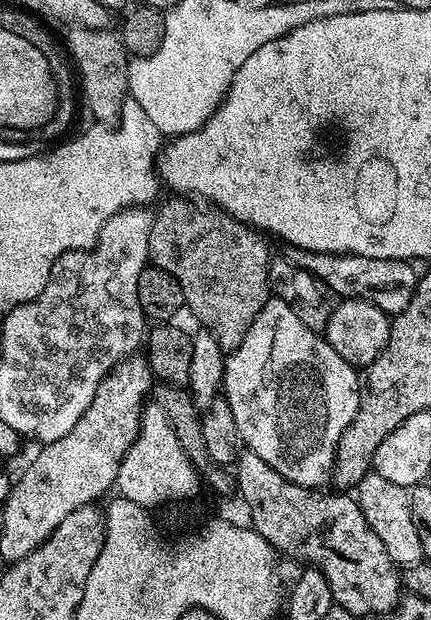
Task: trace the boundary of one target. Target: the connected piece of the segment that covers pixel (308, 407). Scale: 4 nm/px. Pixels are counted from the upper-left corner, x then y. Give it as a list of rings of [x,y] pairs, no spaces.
[[[276,296],[264,303],[240,347],[225,354],[221,392],[228,407],[232,407],[241,444],[256,451],[256,455],[260,455],[268,467],[280,471],[286,481],[317,490],[322,487],[318,485],[331,480],[340,435],[344,435],[360,407],[360,373],[332,351],[321,332],[315,331],[307,322],[306,326],[294,308],[291,302]]]

